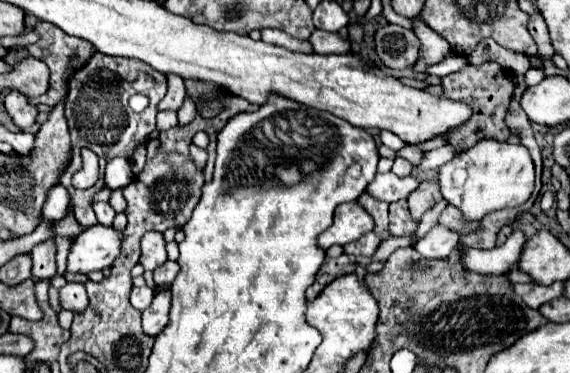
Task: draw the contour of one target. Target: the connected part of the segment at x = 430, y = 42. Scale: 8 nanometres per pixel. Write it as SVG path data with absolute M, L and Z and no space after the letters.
M420 17L414 19L412 23L414 23L414 33L422 43L420 59L416 61L416 65L412 69L418 75L426 75L426 67L440 63L450 53L450 45L448 45L448 41L444 41L444 37L440 37L438 33L432 33L432 29L428 29L428 25L424 25L420 21Z

